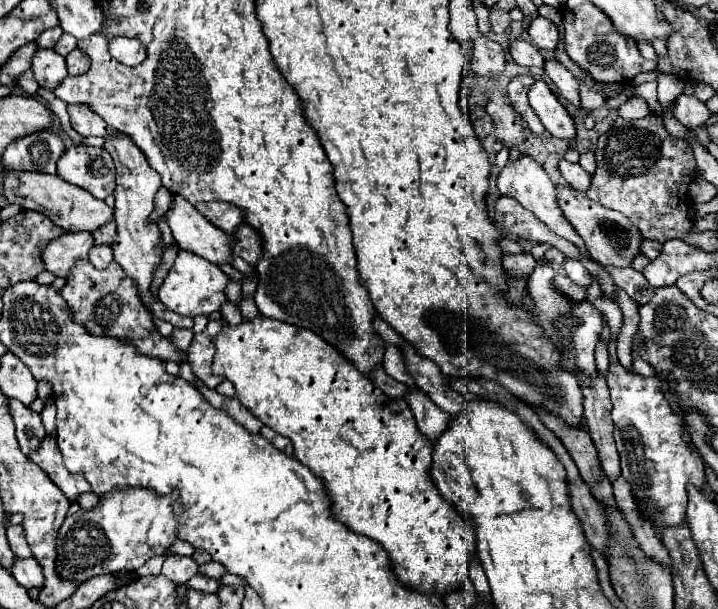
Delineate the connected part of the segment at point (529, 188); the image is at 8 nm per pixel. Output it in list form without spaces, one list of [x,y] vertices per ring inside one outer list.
[[[520,156],[516,162],[510,162],[506,164],[506,168],[500,172],[498,176],[498,192],[502,196],[510,196],[514,198],[516,202],[520,202],[524,208],[528,208],[538,220],[542,220],[552,232],[556,232],[558,236],[566,238],[568,242],[572,242],[582,256],[588,258],[588,250],[584,246],[584,240],[576,234],[576,230],[566,222],[564,214],[560,212],[558,204],[556,204],[556,190],[554,190],[554,184],[552,180],[548,178],[548,174],[544,172],[544,168],[540,164],[536,164],[530,156]]]

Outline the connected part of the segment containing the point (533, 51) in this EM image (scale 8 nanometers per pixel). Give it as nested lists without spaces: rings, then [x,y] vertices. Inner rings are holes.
[[[514,40],[514,42],[510,42],[508,52],[514,58],[514,62],[518,62],[520,66],[544,66],[542,52],[530,42]]]

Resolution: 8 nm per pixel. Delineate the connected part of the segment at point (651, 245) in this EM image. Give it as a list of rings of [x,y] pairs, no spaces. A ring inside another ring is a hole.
[[[642,240],[640,244],[640,254],[644,254],[650,260],[654,260],[660,254],[660,250],[662,250],[662,244],[656,240]]]

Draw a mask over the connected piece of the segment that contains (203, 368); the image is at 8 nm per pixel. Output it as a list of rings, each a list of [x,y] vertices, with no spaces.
[[[214,320],[206,326],[206,330],[202,330],[200,334],[194,334],[192,346],[188,348],[188,362],[194,370],[194,374],[208,386],[208,388],[216,388],[224,376],[216,376],[212,374],[212,358],[214,358],[214,336],[218,334],[218,330],[222,330],[224,320]]]

